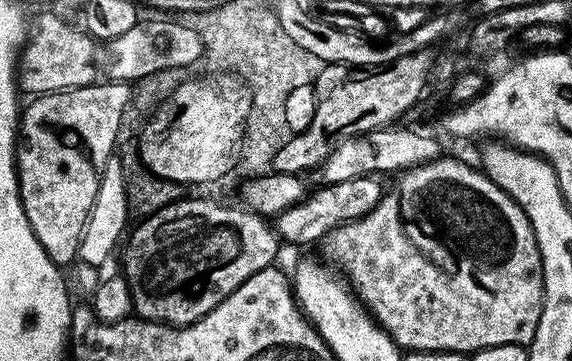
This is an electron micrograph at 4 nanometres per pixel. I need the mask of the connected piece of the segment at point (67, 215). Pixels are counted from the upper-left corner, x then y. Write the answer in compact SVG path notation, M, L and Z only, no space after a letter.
M104 83L37 95L33 99L36 101L29 108L27 105L23 109L18 125L16 177L20 183L22 206L42 250L46 250L48 257L58 266L71 265L77 259L80 239L98 194L102 166L117 151L116 139L120 136L120 123L132 100L131 83Z

